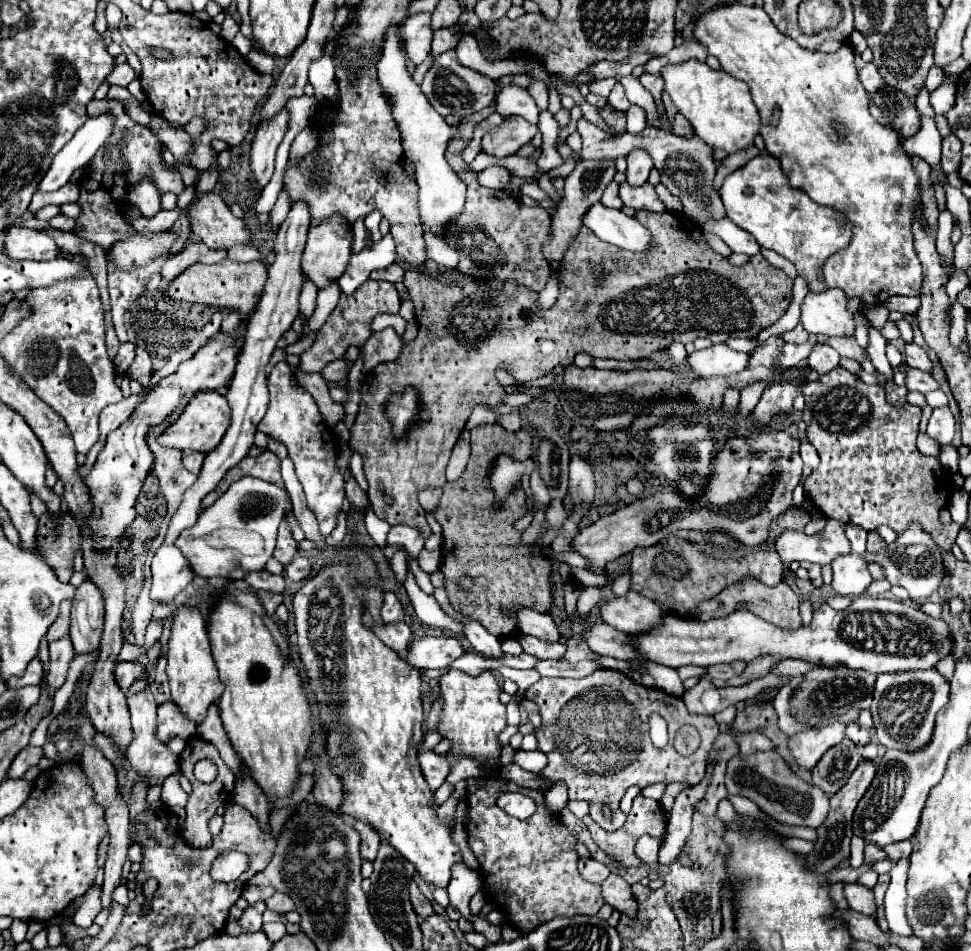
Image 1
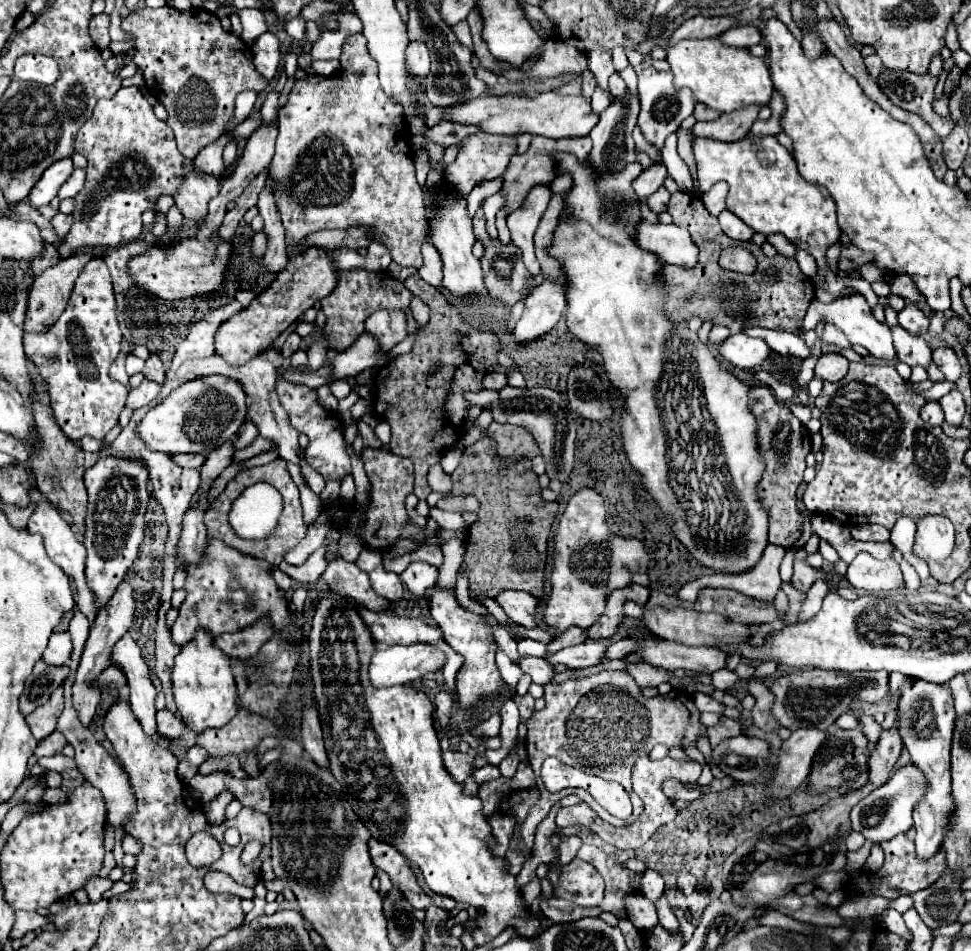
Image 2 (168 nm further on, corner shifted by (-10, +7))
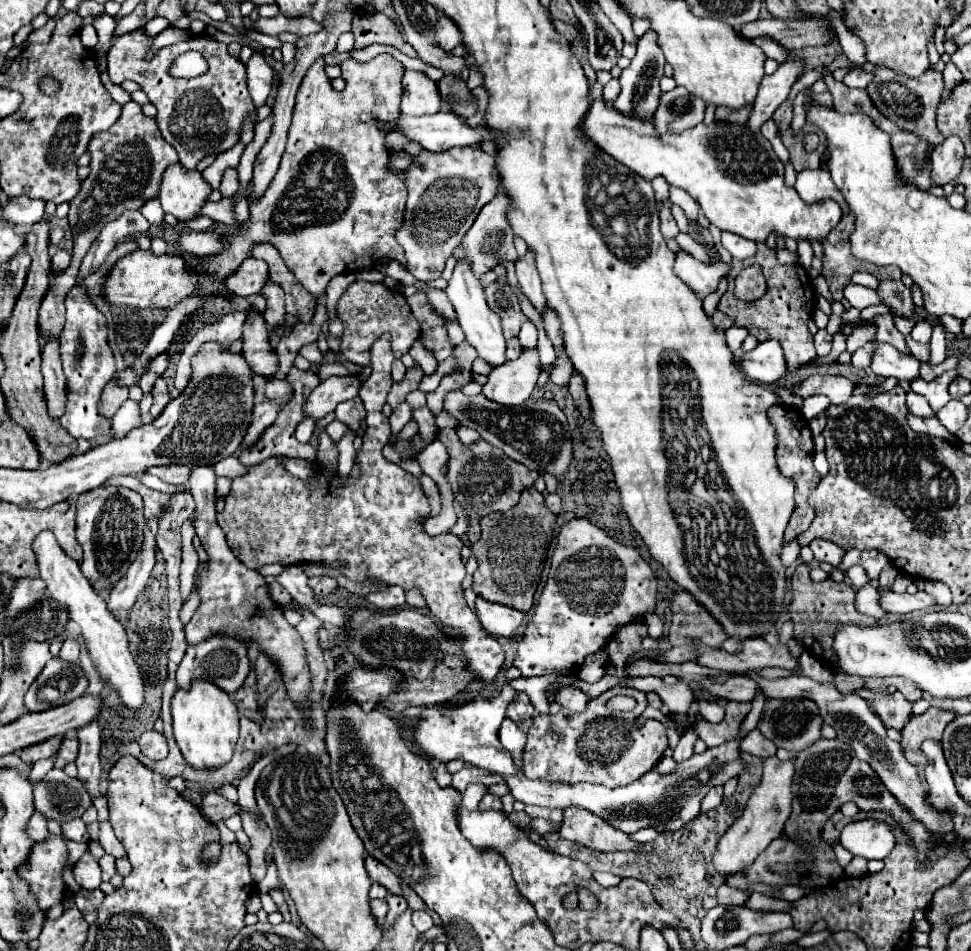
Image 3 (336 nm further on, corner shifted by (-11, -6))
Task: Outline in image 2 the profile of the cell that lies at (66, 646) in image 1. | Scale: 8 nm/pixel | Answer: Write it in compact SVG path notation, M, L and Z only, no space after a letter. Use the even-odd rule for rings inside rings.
M55 688L49 702L39 706L25 718L31 728L31 734L37 740L47 738L57 728L57 718L61 716L61 712L63 712L63 688Z

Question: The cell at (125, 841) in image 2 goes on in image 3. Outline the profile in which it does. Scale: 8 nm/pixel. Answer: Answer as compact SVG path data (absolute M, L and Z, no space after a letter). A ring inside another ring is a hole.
M102 821L98 841L100 841L100 845L104 847L104 851L110 853L110 855L114 855L116 859L126 857L126 849L124 849L124 845L116 839L116 835L114 835L114 831L112 831L112 825L110 825L108 821Z

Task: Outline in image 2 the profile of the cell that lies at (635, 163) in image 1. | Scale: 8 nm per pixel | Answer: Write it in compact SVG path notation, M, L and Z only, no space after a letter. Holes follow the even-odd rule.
M647 56L638 66L632 66L639 78L639 98L641 98L641 114L639 114L639 128L643 136L655 144L657 148L663 148L663 142L669 134L677 132L681 122L693 114L697 100L693 98L693 92L687 88L675 88L673 86L673 74L671 72L659 72L651 66L651 58Z

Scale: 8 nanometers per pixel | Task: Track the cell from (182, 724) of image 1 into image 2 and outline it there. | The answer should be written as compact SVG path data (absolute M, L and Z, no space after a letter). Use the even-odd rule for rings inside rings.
M167 708L161 710L161 712L157 712L157 732L159 732L161 738L175 740L185 730L187 730L187 726L183 726L183 722L179 720L179 716L175 716L173 712L169 712Z

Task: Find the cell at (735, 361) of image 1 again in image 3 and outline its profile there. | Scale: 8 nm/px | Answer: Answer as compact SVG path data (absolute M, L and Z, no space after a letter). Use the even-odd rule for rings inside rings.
M774 339L758 343L752 351L744 353L740 369L758 383L774 383L786 375L786 359L780 343Z

